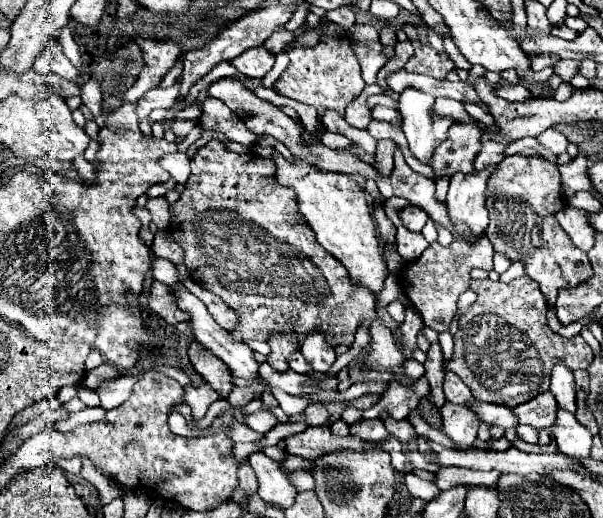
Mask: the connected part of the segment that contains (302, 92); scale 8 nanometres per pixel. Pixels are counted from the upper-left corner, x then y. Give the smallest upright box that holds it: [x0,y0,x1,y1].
[275,36,365,120]

